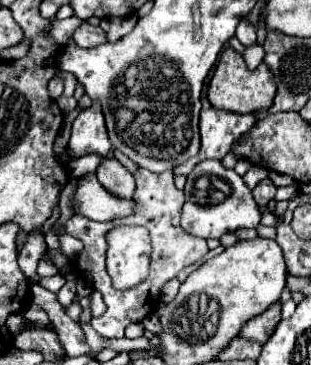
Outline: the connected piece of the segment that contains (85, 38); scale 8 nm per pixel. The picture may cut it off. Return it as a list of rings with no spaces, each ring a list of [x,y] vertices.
[[[82,22],[74,34],[72,34],[74,42],[78,42],[80,48],[90,48],[90,46],[100,46],[106,42],[106,36],[102,32],[100,26],[90,26],[88,22]]]

